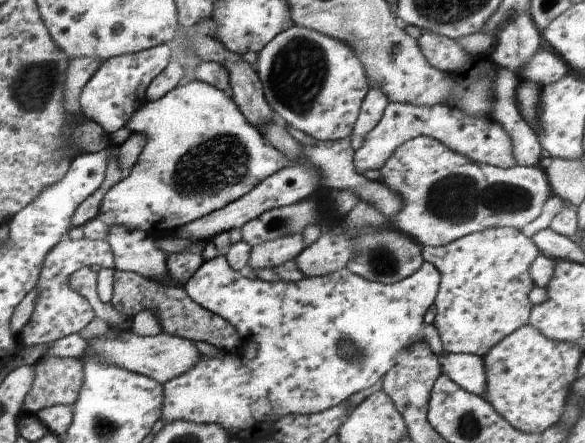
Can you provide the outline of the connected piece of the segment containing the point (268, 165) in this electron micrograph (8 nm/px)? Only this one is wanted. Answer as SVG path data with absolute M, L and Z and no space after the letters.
M198 80L176 86L155 102L147 101L136 109L125 127L135 134L143 134L145 144L128 177L113 185L102 198L97 216L107 226L161 229L164 232L178 229L241 198L278 170L298 164L286 159L265 141L260 131L240 113L232 95Z

